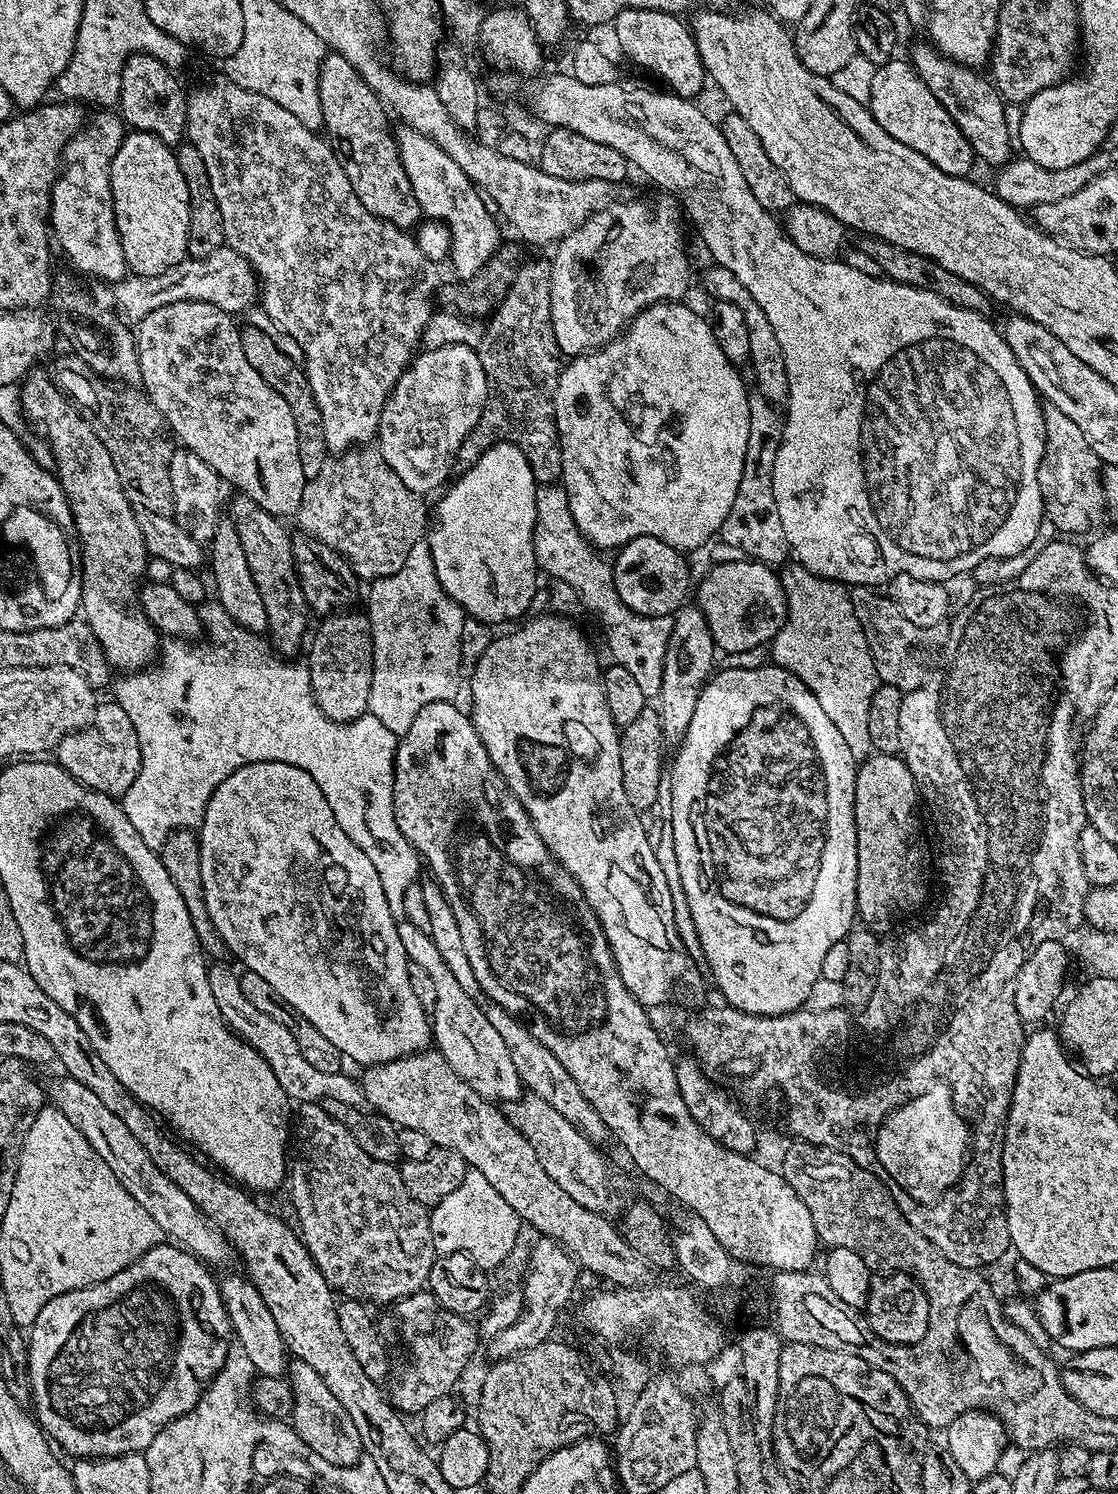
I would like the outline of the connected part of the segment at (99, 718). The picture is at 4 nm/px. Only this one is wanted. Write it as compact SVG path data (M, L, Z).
M97 703L92 723L62 737L54 749L54 760L86 787L113 798L122 798L126 790L130 790L134 778L138 778L140 769L140 747L138 734L134 734L134 722L130 722L120 704Z

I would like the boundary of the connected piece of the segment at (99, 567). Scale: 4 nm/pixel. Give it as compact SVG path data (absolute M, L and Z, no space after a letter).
M33 370L24 377L19 390L24 420L32 426L37 424L41 428L39 431L43 433L52 448L56 460L54 475L60 481L76 523L76 539L80 541L80 569L82 570L79 611L90 626L90 630L94 630L94 638L102 646L109 665L113 669L121 668L121 673L124 674L139 672L157 659L162 647L162 636L140 608L140 590L150 557L146 548L146 538L142 534L142 526L136 517L137 509L124 493L124 487L118 478L118 470L114 470L114 462L106 446L98 442L98 434L94 434L94 430L84 420L80 409L52 381L51 375L47 371Z

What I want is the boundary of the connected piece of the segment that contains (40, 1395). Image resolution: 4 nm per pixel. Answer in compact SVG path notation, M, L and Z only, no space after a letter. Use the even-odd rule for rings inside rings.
M157 1242L142 1258L138 1258L129 1268L116 1272L114 1278L106 1282L91 1284L66 1294L58 1294L38 1310L38 1318L31 1326L28 1341L28 1369L32 1387L32 1403L35 1419L44 1429L49 1441L61 1444L72 1458L81 1460L104 1460L107 1456L125 1456L131 1452L143 1453L154 1442L154 1438L172 1420L191 1412L200 1400L205 1387L223 1368L228 1350L233 1343L232 1323L226 1314L226 1306L220 1297L217 1277L211 1276L209 1265L191 1252L172 1242Z

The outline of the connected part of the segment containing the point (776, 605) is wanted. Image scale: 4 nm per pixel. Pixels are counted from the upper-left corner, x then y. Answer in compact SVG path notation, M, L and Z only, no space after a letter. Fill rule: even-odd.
M747 558L743 560L725 559L717 568L708 572L708 577L700 584L700 599L698 605L708 620L710 634L715 640L715 647L731 654L733 652L745 652L759 644L767 645L778 634L778 630L788 619L788 599L784 593L784 587L780 581L777 569L767 564L757 564L755 560Z

